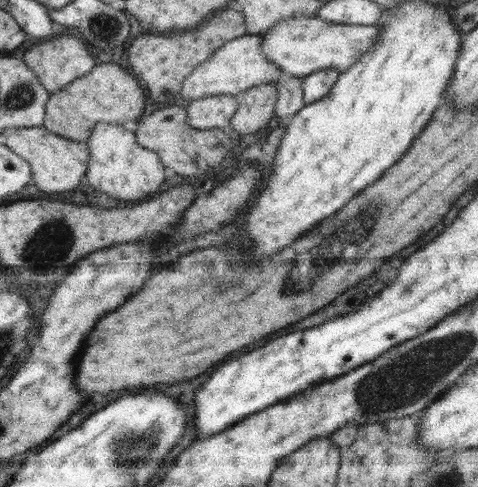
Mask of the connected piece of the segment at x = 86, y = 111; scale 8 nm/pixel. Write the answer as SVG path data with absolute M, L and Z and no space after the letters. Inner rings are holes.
M102 64L96 66L72 84L49 95L42 126L54 134L64 138L85 142L90 138L96 124L120 124L125 127L135 125L144 113L146 92L140 88L138 80L134 80L126 70L118 64Z

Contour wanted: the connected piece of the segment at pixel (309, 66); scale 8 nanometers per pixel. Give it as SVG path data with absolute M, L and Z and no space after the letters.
M294 16L278 22L270 30L262 32L260 50L273 64L286 70L295 77L305 77L318 70L348 71L356 60L360 60L368 50L372 50L374 42L382 32L380 25L352 25L326 22L316 16Z

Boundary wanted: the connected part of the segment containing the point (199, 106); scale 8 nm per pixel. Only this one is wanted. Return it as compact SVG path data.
M218 94L192 101L186 107L186 124L198 130L222 129L238 110L236 95Z

